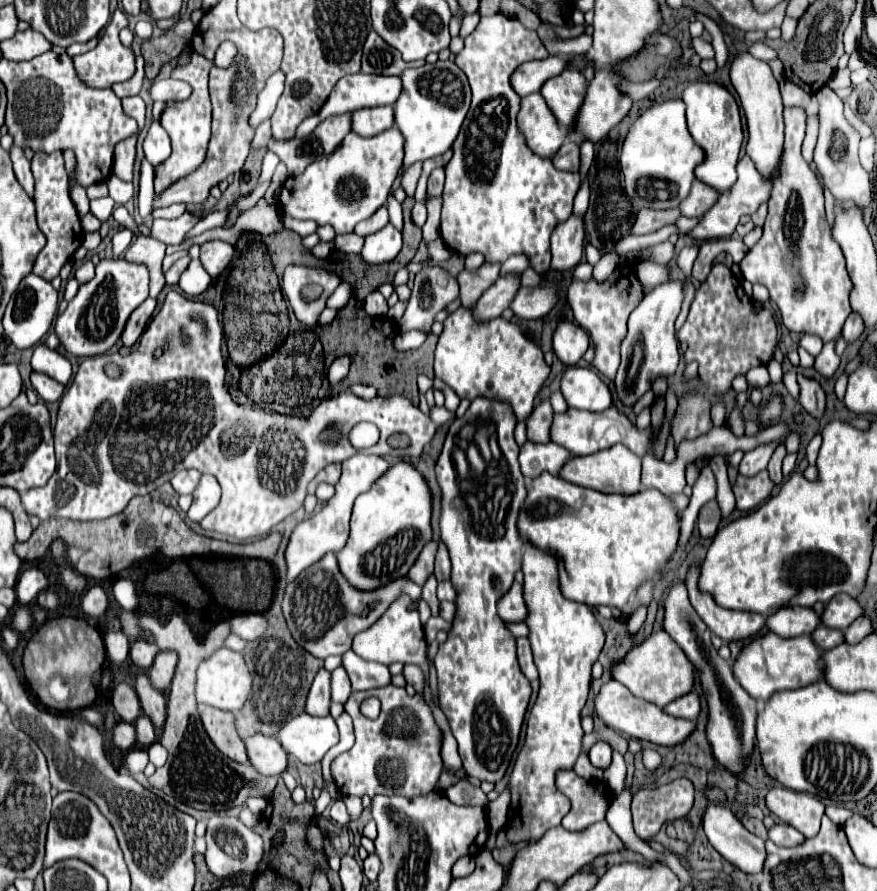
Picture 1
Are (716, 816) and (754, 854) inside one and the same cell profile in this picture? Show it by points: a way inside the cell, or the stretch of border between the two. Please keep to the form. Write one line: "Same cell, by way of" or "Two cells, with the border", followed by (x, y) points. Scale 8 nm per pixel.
Same cell, by way of (734, 833)

